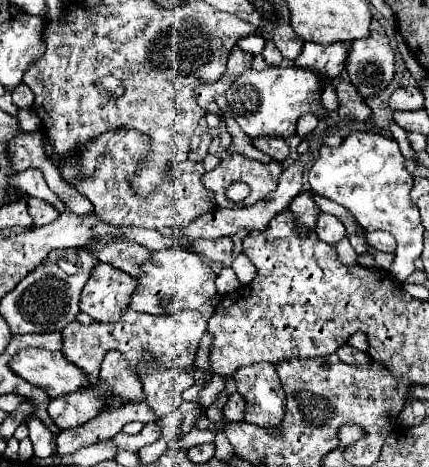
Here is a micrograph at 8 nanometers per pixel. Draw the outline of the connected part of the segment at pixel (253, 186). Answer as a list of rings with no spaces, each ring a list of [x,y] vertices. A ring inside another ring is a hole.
[[[230,155],[222,159],[216,169],[204,173],[202,183],[206,189],[214,191],[218,207],[234,207],[234,205],[248,207],[258,203],[262,197],[266,197],[276,189],[280,173],[282,173],[280,161],[272,159],[270,163],[262,163],[256,159],[246,159],[242,155]],[[234,181],[244,181],[250,187],[250,195],[240,203],[234,203],[224,195],[226,185]]]

